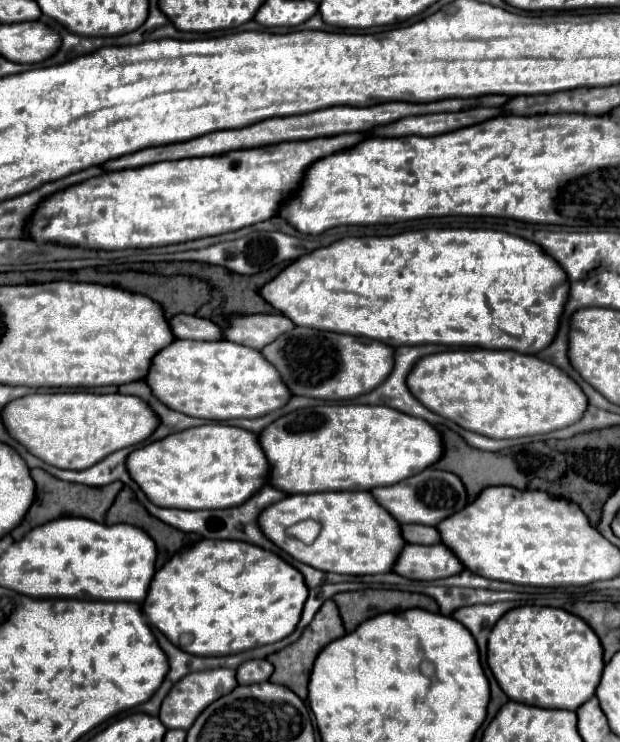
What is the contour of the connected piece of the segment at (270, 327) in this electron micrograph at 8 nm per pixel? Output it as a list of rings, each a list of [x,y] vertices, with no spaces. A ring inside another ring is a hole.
[[[245,315],[231,319],[231,327],[225,329],[225,339],[253,349],[263,349],[291,329],[295,329],[295,323],[285,315]]]

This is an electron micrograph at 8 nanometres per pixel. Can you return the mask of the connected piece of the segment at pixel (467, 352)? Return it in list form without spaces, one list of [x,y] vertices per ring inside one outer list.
[[[459,349],[443,351],[423,357],[407,377],[411,393],[429,409],[441,417],[461,425],[463,429],[481,433],[493,439],[517,439],[543,435],[557,429],[565,429],[577,423],[587,411],[587,395],[583,389],[557,365],[547,363],[535,355],[523,355],[517,351],[491,351],[491,349]]]

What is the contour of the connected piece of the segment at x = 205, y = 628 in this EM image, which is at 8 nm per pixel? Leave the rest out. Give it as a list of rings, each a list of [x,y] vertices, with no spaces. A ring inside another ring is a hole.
[[[203,539],[191,549],[169,559],[155,573],[147,599],[143,601],[143,613],[149,623],[157,627],[179,649],[191,655],[217,657],[249,651],[291,635],[301,619],[307,595],[309,589],[305,587],[301,573],[279,555],[251,543],[231,539]]]

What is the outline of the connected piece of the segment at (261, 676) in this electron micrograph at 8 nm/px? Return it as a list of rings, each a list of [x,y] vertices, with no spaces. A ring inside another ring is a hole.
[[[251,659],[241,663],[237,669],[237,683],[239,685],[253,685],[253,683],[263,683],[269,681],[273,673],[273,665],[267,659]]]

